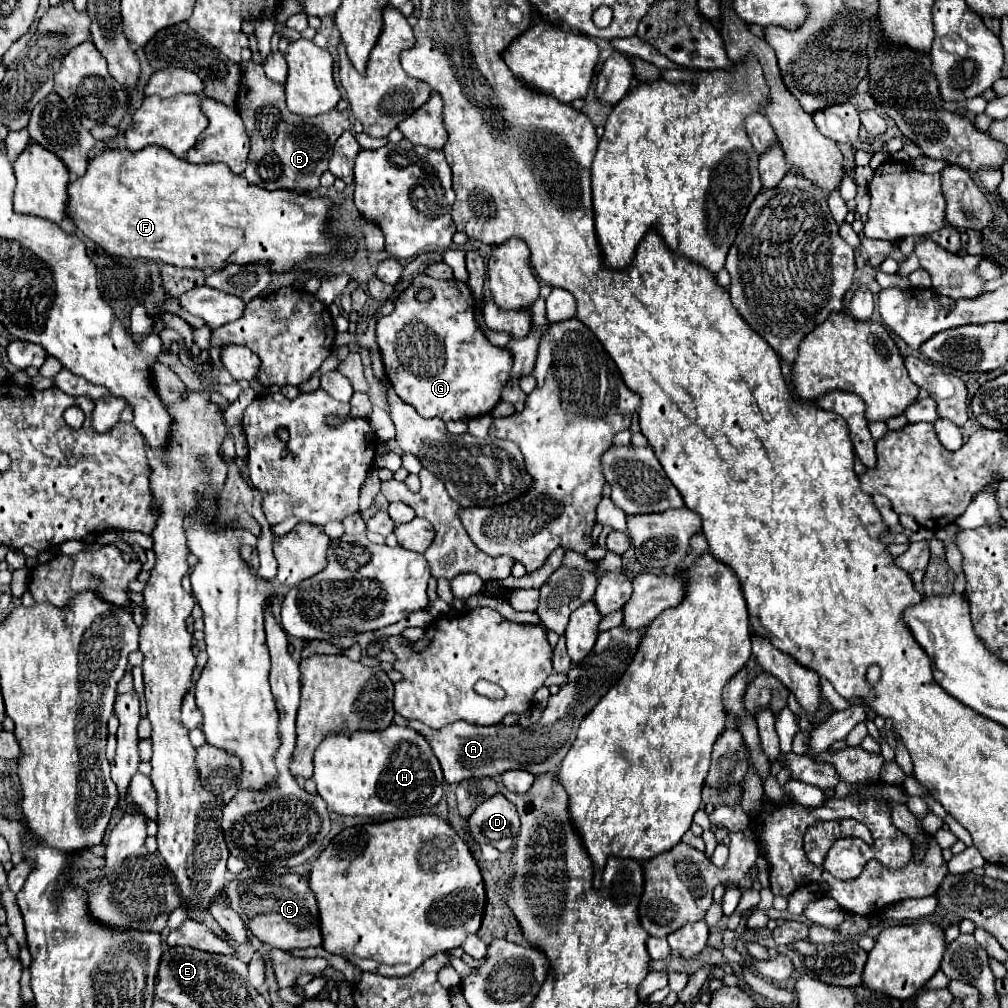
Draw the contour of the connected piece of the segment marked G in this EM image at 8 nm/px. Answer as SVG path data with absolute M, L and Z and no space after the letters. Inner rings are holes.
M416 275L406 291L400 293L396 307L390 315L380 317L376 325L376 341L384 359L386 377L394 385L402 401L410 403L422 417L440 417L442 421L468 421L490 413L498 401L500 391L510 375L512 357L508 349L498 349L486 341L482 329L474 319L474 299L466 283L450 279L438 281L432 277ZM428 289L434 293L430 301L418 301L418 293Z

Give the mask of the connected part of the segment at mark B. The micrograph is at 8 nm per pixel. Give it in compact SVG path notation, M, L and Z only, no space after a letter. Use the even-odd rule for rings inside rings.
M242 61L242 83L236 101L238 113L244 121L246 133L250 135L250 153L244 177L262 189L288 189L298 193L308 193L320 187L320 175L328 169L328 159L332 157L336 139L350 129L350 113L336 111L300 117L286 109L284 85L266 79L262 65L252 61Z

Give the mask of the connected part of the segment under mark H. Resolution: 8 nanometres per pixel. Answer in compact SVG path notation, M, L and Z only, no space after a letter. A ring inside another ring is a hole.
M390 725L386 731L358 731L352 735L328 735L316 749L314 753L314 781L318 787L318 795L326 801L328 809L332 809L338 815L348 815L348 817L382 817L382 815L394 815L394 817L414 817L414 815L422 815L424 809L430 809L434 805L440 803L442 795L444 795L444 777L442 777L442 769L438 759L434 757L430 745L426 743L426 739L422 739L420 733L412 731L410 727L398 727L398 725Z

